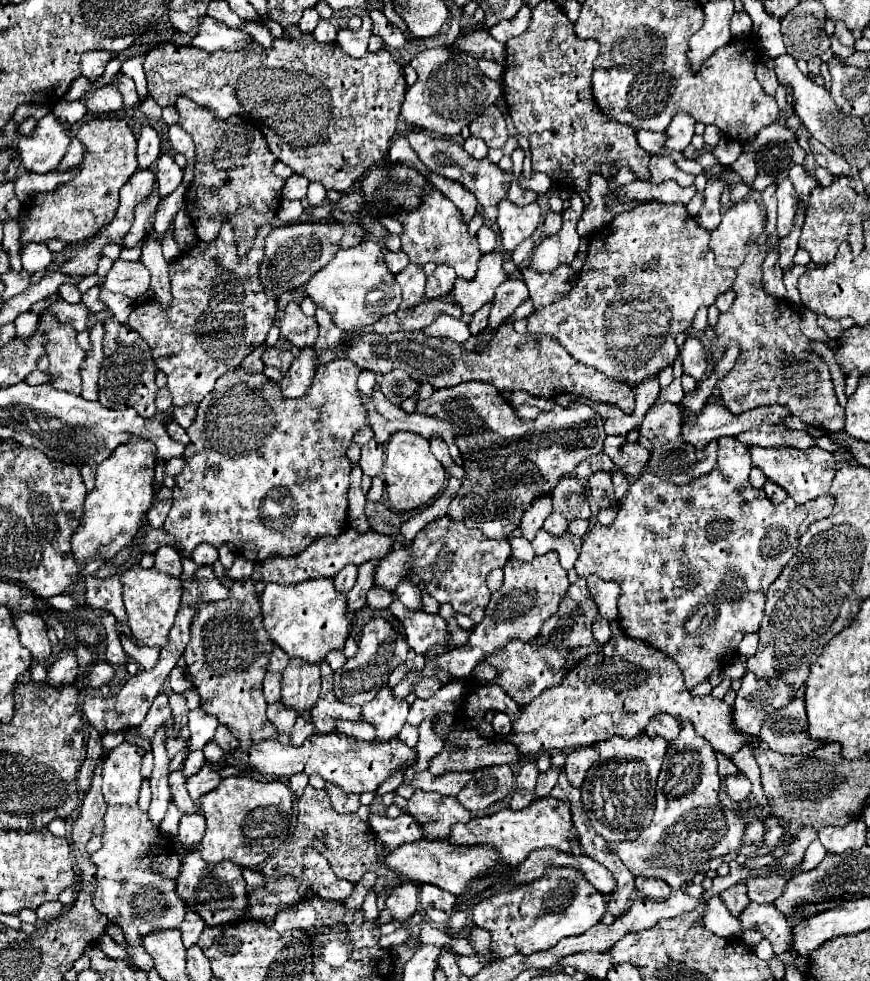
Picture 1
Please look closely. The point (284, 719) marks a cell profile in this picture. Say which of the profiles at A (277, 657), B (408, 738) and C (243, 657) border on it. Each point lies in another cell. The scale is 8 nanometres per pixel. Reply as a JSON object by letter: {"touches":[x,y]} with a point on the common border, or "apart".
{"A":"apart","B":"apart","C":{"touches":[269,720]}}

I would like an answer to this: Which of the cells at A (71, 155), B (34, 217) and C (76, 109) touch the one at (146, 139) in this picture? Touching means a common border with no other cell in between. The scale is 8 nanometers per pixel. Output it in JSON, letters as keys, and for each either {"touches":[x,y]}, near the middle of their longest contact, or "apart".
{"A":"apart","B":{"touches":[136,153]},"C":"apart"}

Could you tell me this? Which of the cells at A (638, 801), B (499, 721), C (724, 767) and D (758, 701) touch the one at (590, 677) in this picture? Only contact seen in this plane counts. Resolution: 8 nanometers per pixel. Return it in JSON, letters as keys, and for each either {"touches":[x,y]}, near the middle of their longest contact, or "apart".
{"A":{"touches":[619,735]},"B":{"touches":[511,729]},"C":{"touches":[723,754]},"D":{"touches":[736,727]}}

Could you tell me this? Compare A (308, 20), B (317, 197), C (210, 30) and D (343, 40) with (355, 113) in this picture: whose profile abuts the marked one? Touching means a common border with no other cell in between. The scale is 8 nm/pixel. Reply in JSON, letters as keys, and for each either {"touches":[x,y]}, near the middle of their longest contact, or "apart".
{"A":{"touches":[303,31]},"B":{"touches":[321,184]},"C":{"touches":[221,49]},"D":{"touches":[348,53]}}

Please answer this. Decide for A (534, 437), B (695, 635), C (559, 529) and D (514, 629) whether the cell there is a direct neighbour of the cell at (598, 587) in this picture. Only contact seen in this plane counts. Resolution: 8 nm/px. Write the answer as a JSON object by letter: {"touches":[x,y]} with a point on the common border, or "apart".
{"A":"apart","B":{"touches":[615,583]},"C":"apart","D":"apart"}

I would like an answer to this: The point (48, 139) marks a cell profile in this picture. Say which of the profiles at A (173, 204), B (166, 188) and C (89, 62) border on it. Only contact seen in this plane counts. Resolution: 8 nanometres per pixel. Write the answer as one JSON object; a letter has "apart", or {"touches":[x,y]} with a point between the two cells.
{"A":"apart","B":"apart","C":"apart"}

